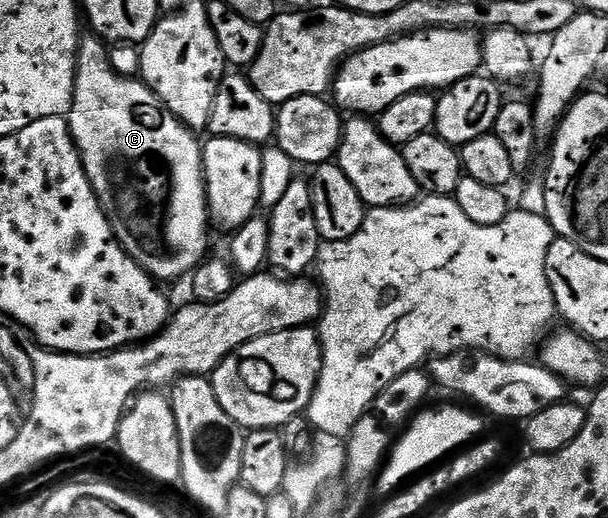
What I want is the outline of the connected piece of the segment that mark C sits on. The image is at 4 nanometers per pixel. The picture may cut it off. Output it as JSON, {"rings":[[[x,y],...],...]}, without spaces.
{"rings":[[[96,35],[82,36],[81,44],[77,46],[73,106],[67,120],[87,171],[87,179],[111,223],[118,243],[154,279],[173,281],[184,273],[185,276],[192,274],[210,256],[211,218],[201,162],[202,142],[197,141],[198,134],[171,115],[171,111],[165,109],[144,81],[120,77],[111,67],[106,42]]]}

